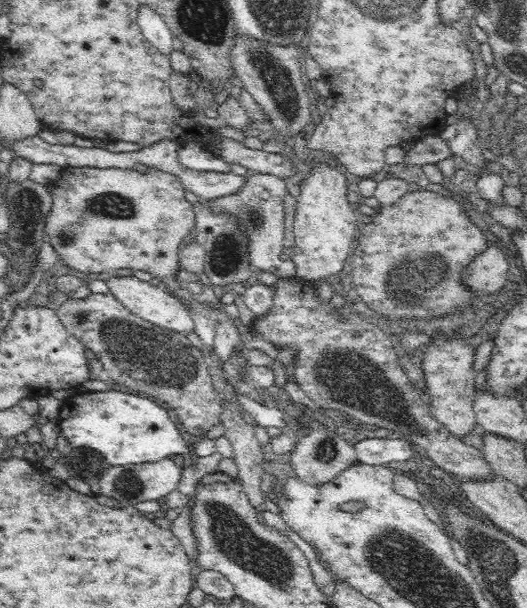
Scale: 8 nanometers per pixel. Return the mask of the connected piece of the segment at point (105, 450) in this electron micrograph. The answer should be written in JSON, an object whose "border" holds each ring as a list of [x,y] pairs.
{"border":[[[88,391],[72,396],[64,402],[57,424],[76,450],[68,462],[69,475],[88,483],[95,494],[98,494],[105,469],[111,466],[158,462],[191,451],[180,436],[176,419],[170,411],[149,397],[129,391]]]}

